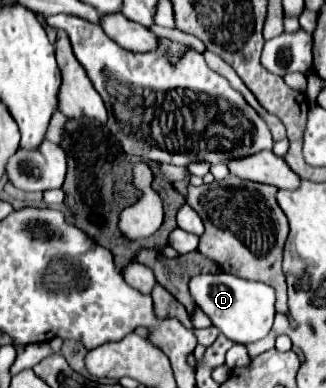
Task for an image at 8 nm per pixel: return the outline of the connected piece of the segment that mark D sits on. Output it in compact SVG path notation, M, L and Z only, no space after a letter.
M201 274L191 278L189 282L195 304L211 318L213 326L217 326L229 340L239 344L253 344L265 338L273 326L275 318L275 292L269 284L251 282L237 278L233 274Z

